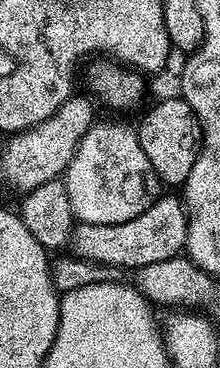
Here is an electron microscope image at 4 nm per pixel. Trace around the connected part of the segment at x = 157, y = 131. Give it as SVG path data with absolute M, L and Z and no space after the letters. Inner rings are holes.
M181 97L163 99L156 107L146 108L147 116L137 123L141 149L145 149L145 157L149 157L149 165L157 173L160 184L182 183L189 177L193 165L199 156L199 148L203 146L203 130L199 118L193 109Z

